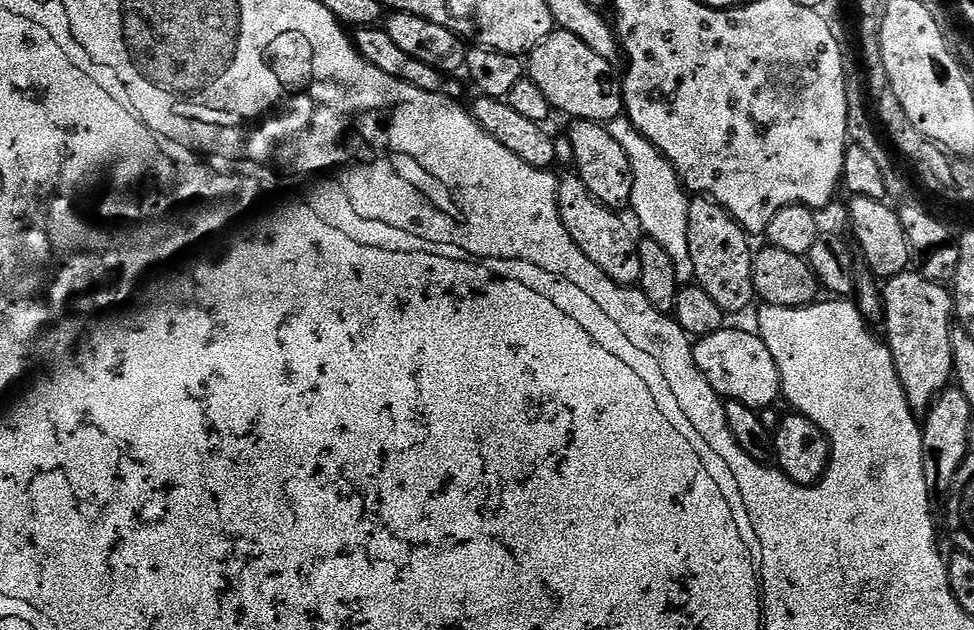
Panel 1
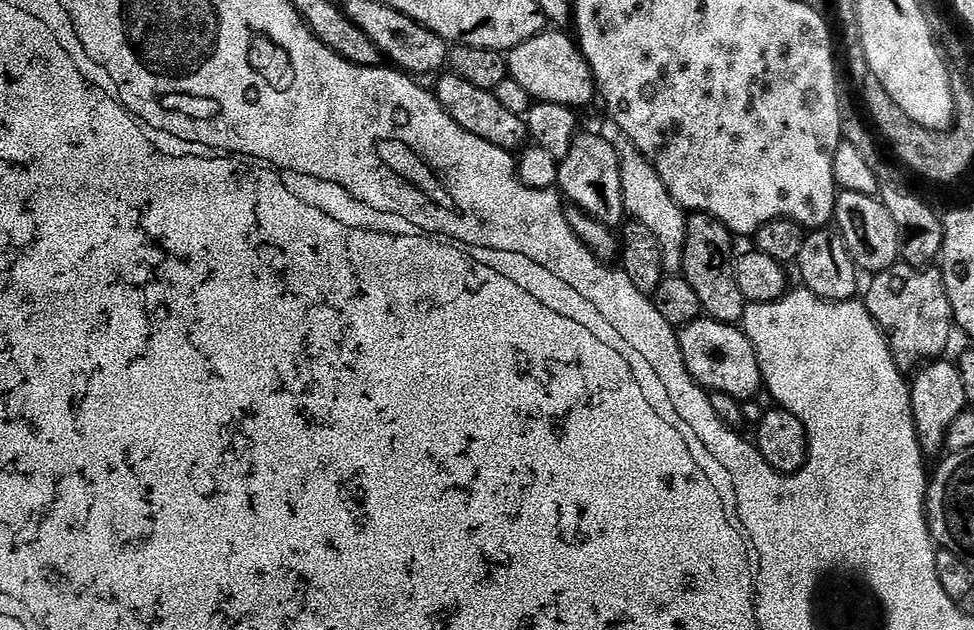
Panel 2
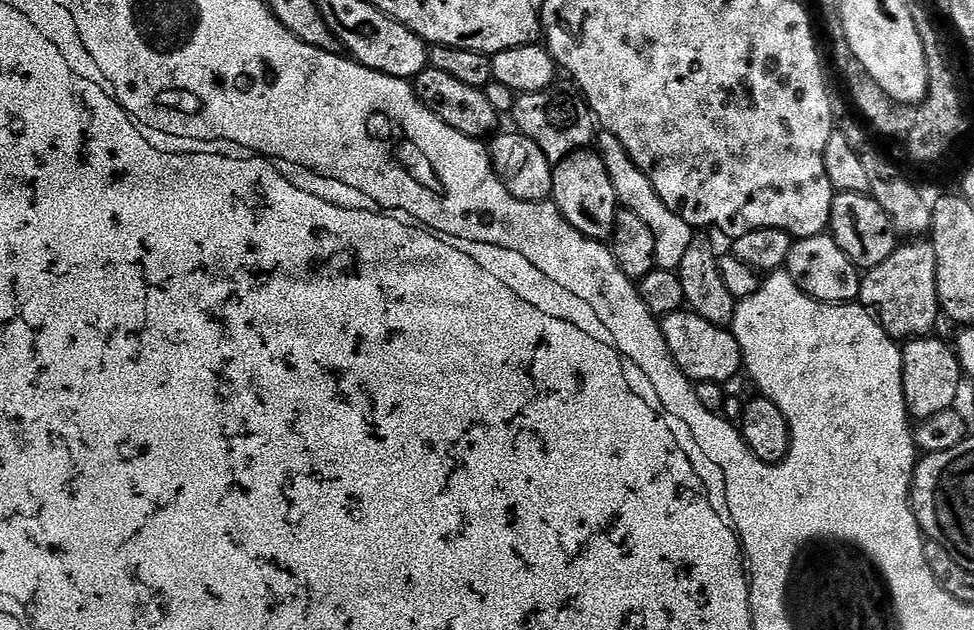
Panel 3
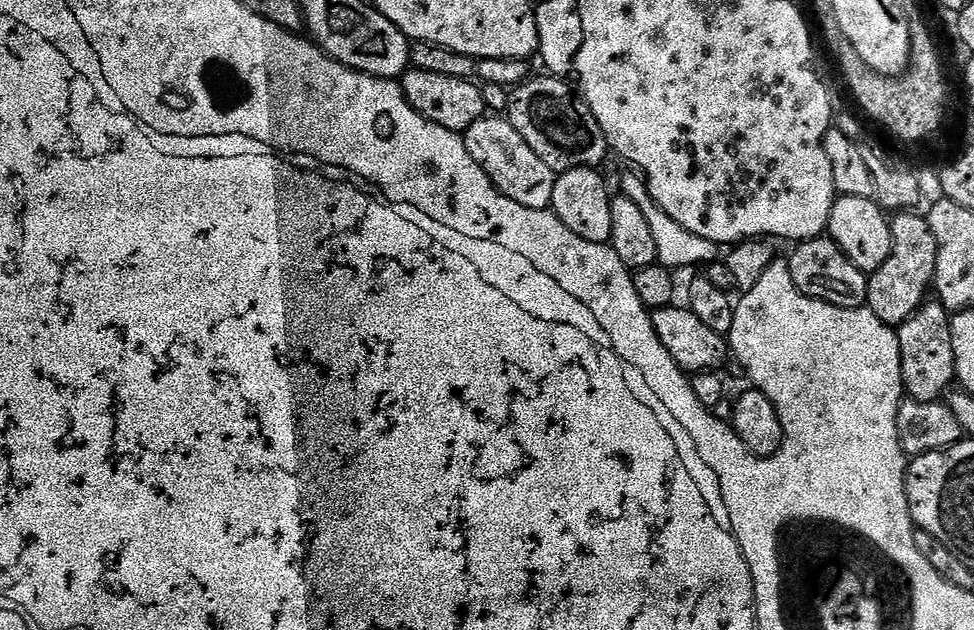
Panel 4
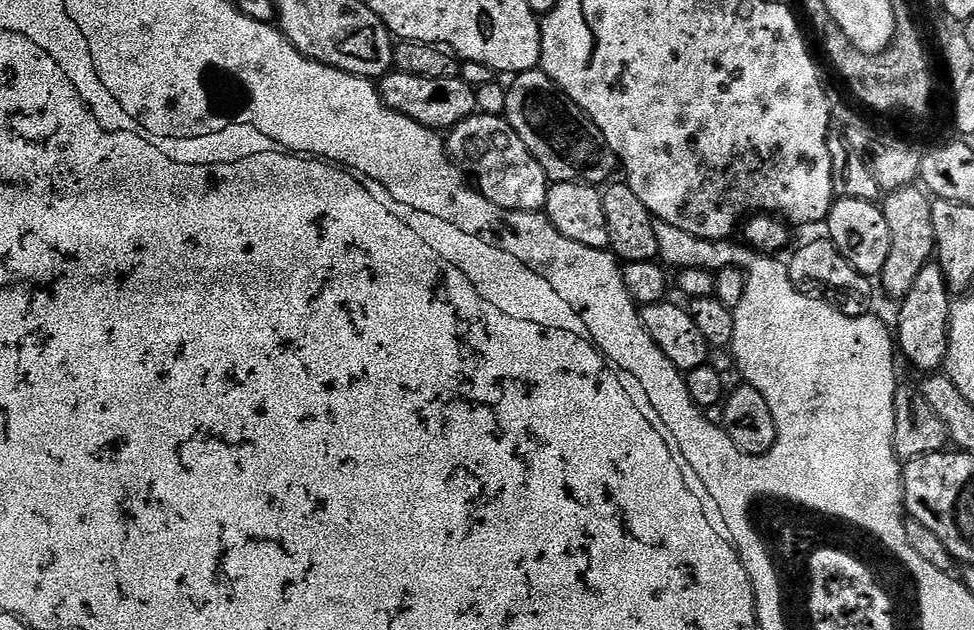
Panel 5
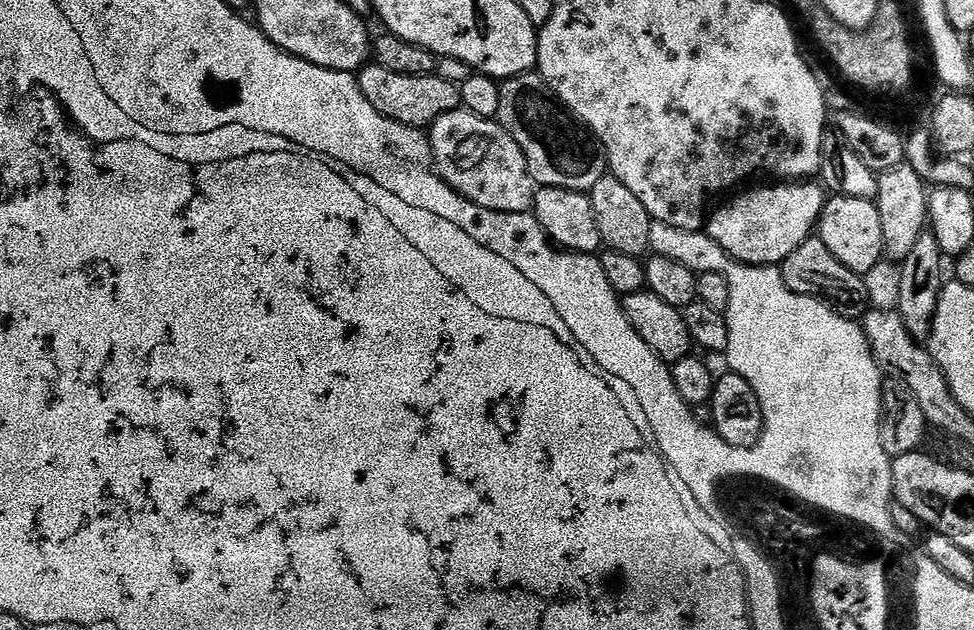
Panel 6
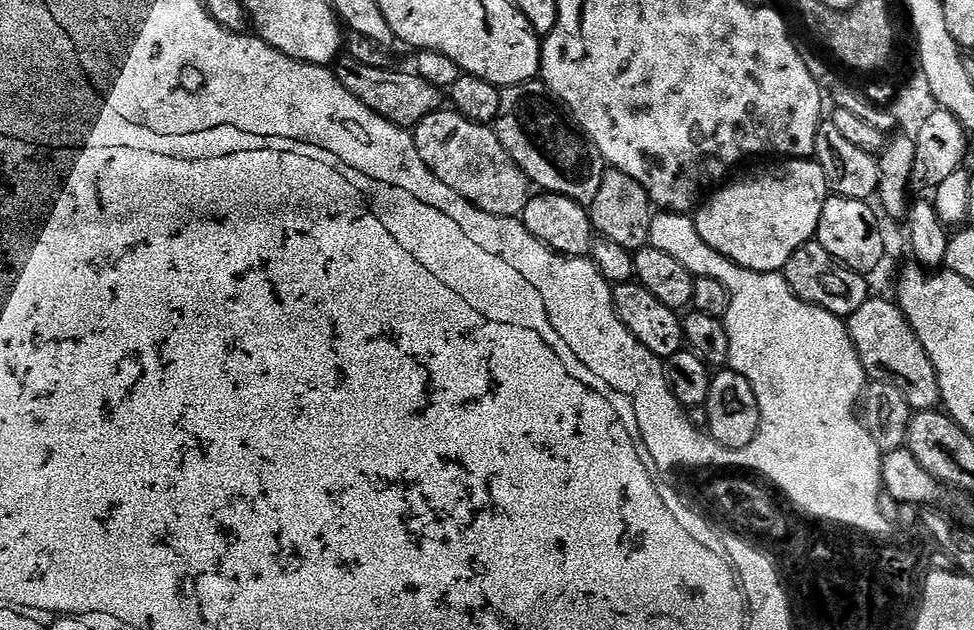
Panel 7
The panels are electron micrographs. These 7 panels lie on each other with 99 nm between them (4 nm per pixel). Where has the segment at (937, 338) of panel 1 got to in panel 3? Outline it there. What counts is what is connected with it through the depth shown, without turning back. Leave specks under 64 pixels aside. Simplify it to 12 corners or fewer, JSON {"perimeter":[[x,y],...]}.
{"perimeter":[[904,243],[859,303],[897,342],[942,320],[934,246]]}

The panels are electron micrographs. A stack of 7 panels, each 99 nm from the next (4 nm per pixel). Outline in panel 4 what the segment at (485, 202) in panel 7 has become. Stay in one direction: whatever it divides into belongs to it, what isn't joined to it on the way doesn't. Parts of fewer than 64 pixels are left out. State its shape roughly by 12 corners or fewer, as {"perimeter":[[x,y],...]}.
{"perimeter":[[507,118],[463,137],[503,196],[551,209],[557,173]]}

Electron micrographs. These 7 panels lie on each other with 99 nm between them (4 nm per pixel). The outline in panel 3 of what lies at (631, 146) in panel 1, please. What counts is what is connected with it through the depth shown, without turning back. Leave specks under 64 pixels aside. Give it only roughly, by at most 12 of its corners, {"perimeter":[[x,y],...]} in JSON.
{"perimeter":[[599,133],[619,207],[654,234],[657,265],[679,269],[692,227],[670,210],[614,134]]}

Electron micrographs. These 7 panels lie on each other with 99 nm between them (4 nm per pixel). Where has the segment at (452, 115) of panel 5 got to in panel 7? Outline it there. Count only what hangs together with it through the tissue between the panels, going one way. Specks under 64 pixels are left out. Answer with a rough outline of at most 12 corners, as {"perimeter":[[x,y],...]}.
{"perimeter":[[335,61],[338,82],[374,114],[415,129],[441,89],[415,71]]}

